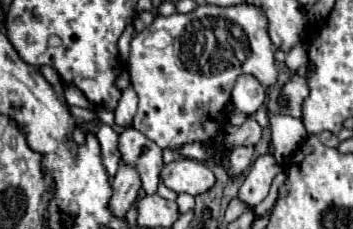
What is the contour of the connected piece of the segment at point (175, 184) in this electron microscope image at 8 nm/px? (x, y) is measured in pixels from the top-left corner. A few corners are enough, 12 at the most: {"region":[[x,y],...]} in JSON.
{"region":[[191,159],[163,165],[175,193],[199,195],[215,185],[209,165]]}

